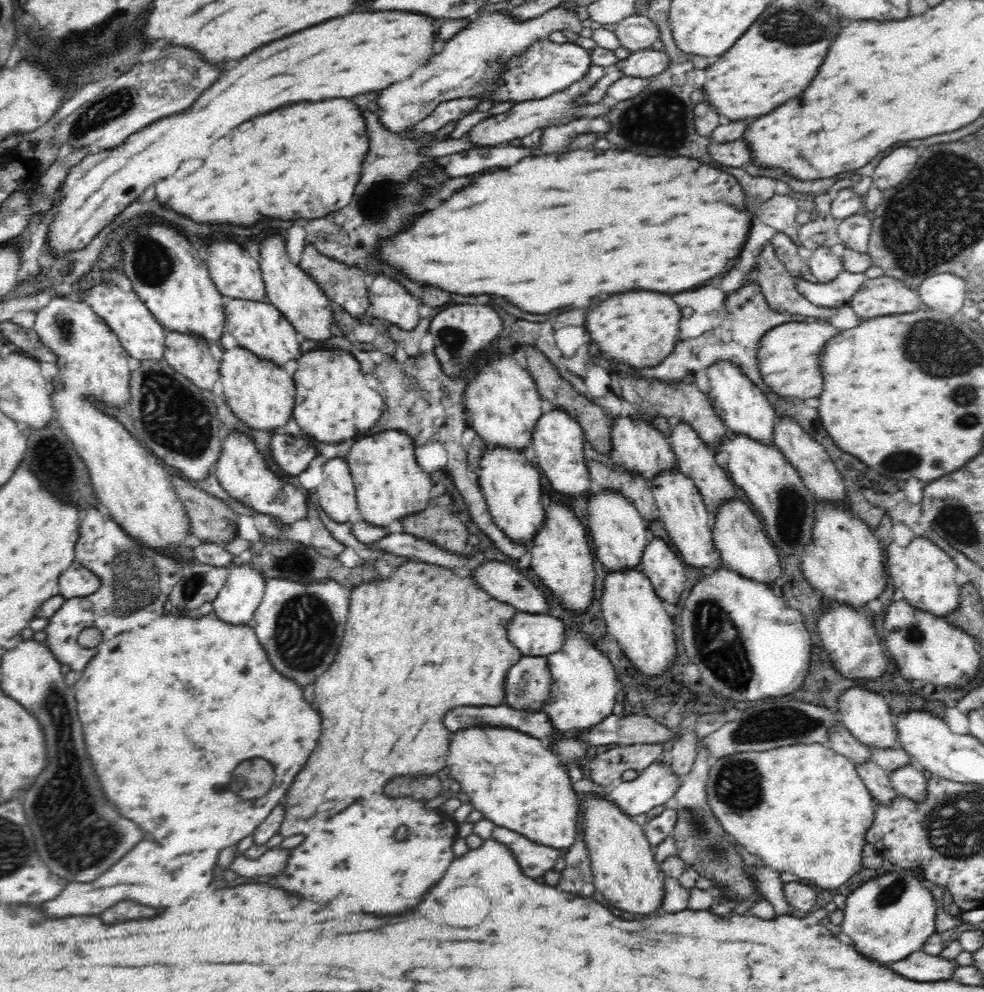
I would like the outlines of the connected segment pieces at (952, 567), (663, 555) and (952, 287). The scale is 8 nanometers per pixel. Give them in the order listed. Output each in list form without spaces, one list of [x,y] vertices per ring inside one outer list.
[[[914,537],[907,546],[899,546],[892,541],[886,550],[886,569],[894,588],[902,590],[908,603],[932,615],[944,617],[960,602],[961,586],[956,584],[958,572],[955,560],[942,551],[934,541],[925,537]]]
[[[654,538],[645,546],[640,569],[646,573],[662,601],[671,604],[678,602],[680,594],[684,592],[686,574],[684,562],[676,550],[672,552],[672,548],[662,539]]]
[[[952,273],[929,276],[918,290],[926,307],[948,314],[960,313],[967,291],[965,279]]]

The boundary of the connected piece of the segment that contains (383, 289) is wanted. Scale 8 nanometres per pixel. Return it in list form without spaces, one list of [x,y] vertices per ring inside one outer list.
[[[379,274],[369,278],[368,285],[369,303],[374,307],[374,310],[372,310],[374,317],[384,321],[387,325],[398,326],[401,330],[407,332],[416,328],[421,320],[418,313],[418,300],[414,300],[412,294],[406,292],[406,288],[400,280],[386,276],[386,274]]]

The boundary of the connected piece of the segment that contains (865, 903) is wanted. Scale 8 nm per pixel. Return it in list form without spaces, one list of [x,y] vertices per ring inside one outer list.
[[[896,869],[872,877],[851,892],[845,900],[844,920],[839,925],[842,938],[858,953],[880,965],[902,960],[920,951],[929,936],[936,933],[936,902],[928,888],[922,885],[920,869]]]

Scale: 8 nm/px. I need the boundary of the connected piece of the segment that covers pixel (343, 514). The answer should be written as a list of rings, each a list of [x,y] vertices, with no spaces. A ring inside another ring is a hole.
[[[345,457],[328,459],[323,464],[322,482],[315,488],[320,506],[336,522],[360,521],[356,485]]]

